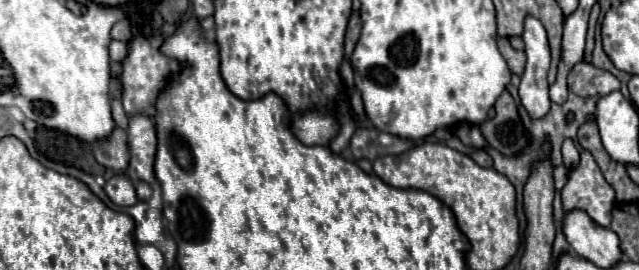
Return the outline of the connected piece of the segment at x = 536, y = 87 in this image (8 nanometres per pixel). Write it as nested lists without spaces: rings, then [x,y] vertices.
[[[536,18],[524,22],[524,44],[526,44],[526,70],[520,82],[520,100],[532,118],[542,118],[550,110],[548,96],[548,68],[550,68],[550,44],[544,26]]]

